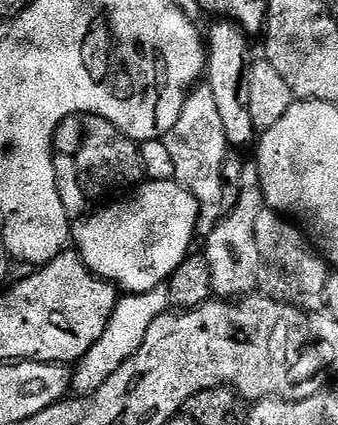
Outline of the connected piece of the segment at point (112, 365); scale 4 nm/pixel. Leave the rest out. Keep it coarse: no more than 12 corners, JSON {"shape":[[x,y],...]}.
{"shape":[[166,285],[120,297],[101,340],[74,367],[90,396],[168,313]]}

